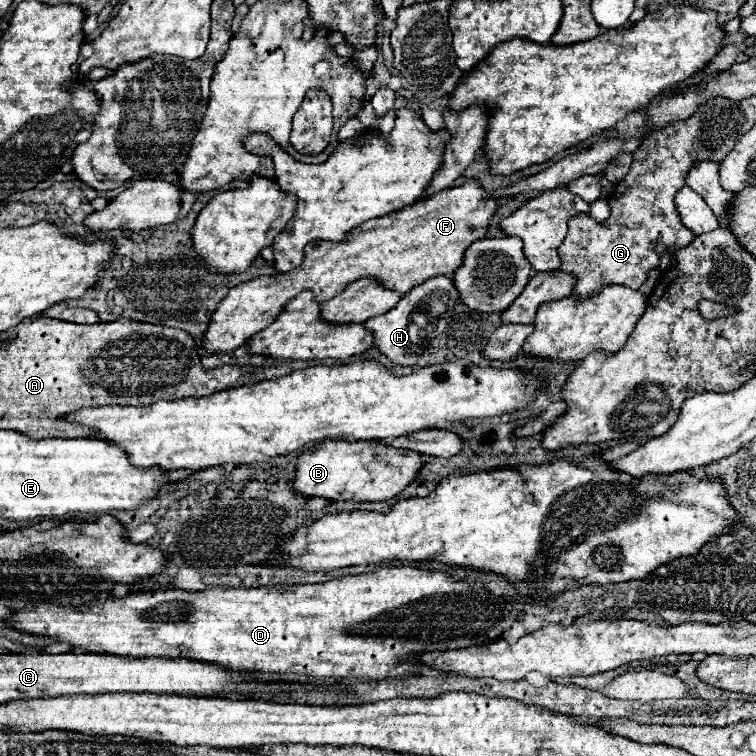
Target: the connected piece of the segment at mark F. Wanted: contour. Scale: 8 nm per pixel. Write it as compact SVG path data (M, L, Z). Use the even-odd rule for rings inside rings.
M477 178L461 186L445 188L425 200L417 200L397 212L373 218L355 228L349 240L315 240L305 246L303 264L291 272L259 276L235 286L221 302L209 332L205 332L207 352L231 352L243 346L253 334L267 328L301 290L311 290L317 302L337 296L353 280L375 276L395 292L409 292L417 284L441 274L453 274L463 264L465 250L479 238L485 238L489 222L499 208L499 200L485 194Z

